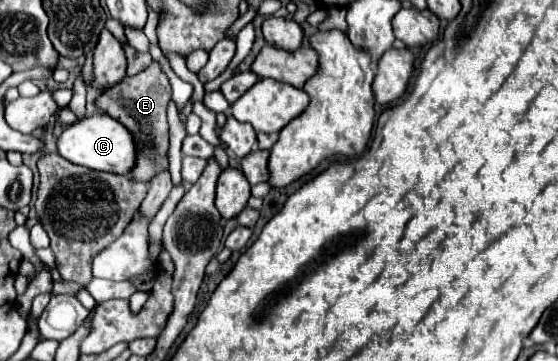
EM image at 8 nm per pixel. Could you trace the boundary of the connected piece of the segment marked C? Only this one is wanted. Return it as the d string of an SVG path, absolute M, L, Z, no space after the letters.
M106 114L84 116L74 124L66 126L64 132L58 136L56 146L62 158L78 166L88 166L90 170L128 174L136 160L136 146L132 142L132 134L120 122L116 122Z

